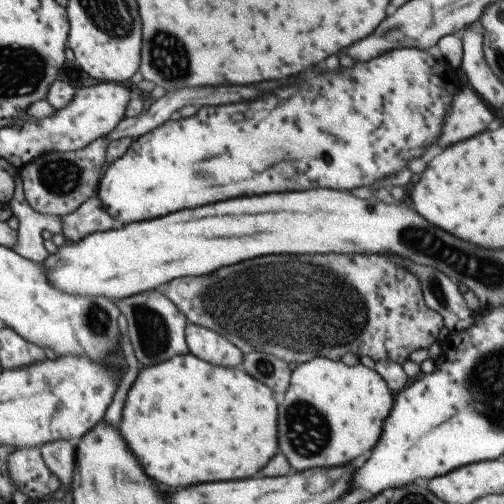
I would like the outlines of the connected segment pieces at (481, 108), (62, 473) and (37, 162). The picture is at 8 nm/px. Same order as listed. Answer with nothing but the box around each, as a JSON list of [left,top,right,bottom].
[[437,86,501,146],[37,440,75,488],[17,138,113,216]]

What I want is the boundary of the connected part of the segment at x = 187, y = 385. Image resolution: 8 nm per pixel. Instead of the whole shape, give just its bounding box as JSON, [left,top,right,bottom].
[119,353,277,488]

